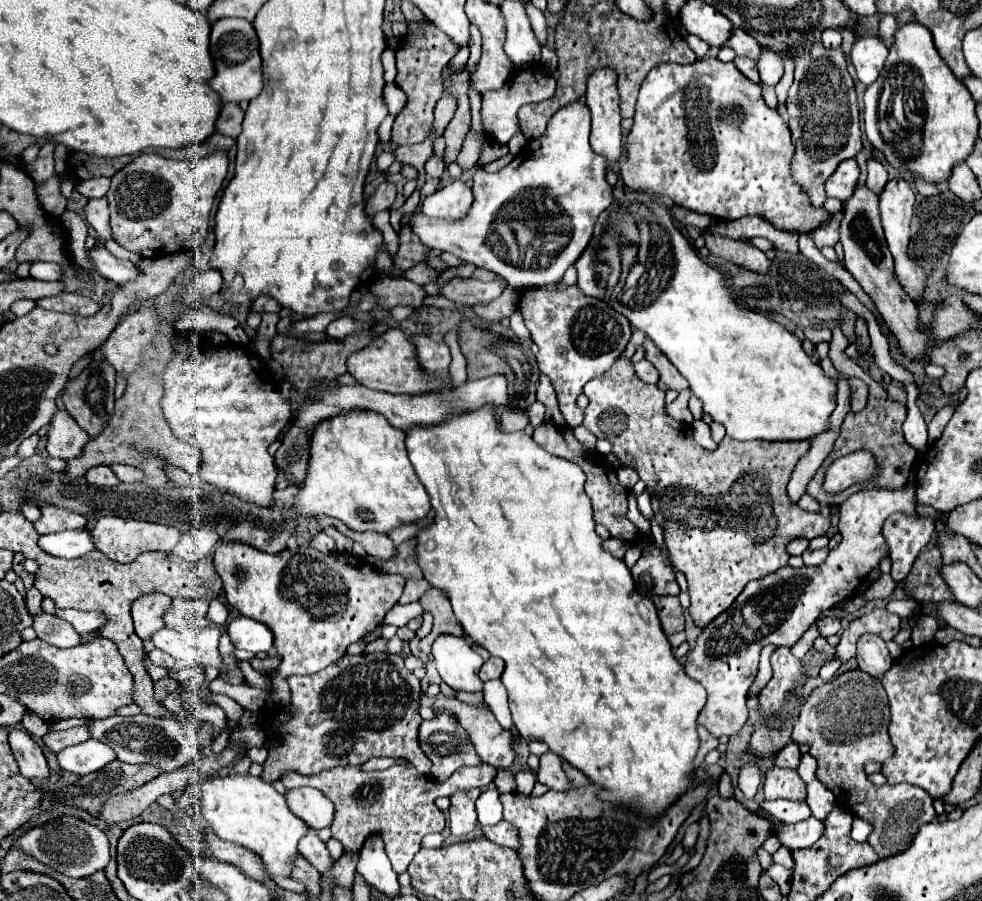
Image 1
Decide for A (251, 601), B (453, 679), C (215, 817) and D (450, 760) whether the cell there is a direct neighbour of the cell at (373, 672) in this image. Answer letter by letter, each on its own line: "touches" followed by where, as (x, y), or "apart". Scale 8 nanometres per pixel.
A: touches (307, 674)
B: apart
C: touches (265, 781)
D: touches (422, 748)

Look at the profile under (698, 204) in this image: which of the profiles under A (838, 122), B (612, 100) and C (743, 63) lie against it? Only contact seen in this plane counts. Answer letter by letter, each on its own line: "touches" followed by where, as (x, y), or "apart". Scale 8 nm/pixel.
A: touches (791, 170)
B: touches (624, 149)
C: touches (744, 74)

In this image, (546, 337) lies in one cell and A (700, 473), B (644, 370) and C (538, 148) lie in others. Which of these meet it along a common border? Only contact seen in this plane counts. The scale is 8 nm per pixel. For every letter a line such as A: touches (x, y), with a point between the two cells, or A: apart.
A: touches (598, 375)
B: apart
C: touches (546, 285)

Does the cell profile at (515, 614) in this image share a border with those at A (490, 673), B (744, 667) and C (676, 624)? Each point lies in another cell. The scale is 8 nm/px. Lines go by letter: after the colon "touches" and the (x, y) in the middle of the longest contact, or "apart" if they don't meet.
A: touches (502, 661)
B: touches (699, 684)
C: touches (659, 618)

